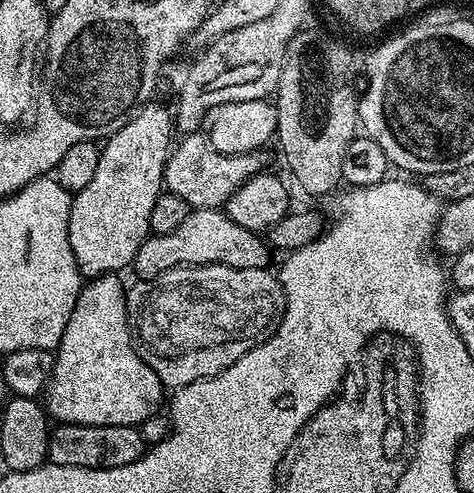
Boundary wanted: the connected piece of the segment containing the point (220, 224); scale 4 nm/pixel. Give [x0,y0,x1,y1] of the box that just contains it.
[131,207,235,281]

